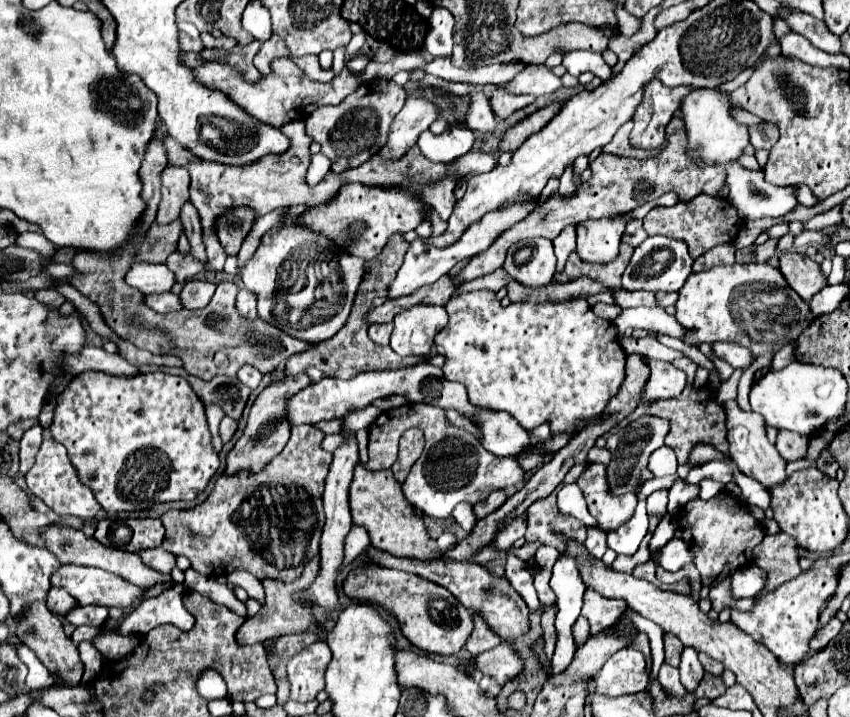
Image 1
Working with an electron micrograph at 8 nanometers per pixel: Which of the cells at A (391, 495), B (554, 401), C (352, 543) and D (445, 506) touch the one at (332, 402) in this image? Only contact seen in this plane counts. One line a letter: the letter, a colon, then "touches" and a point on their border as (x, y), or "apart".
A: apart
B: touches (463, 385)
C: apart
D: touches (428, 404)

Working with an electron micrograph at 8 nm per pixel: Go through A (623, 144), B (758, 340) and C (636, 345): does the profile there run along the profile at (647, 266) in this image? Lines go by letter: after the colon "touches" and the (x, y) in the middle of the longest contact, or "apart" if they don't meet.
A: apart
B: touches (685, 281)
C: apart

